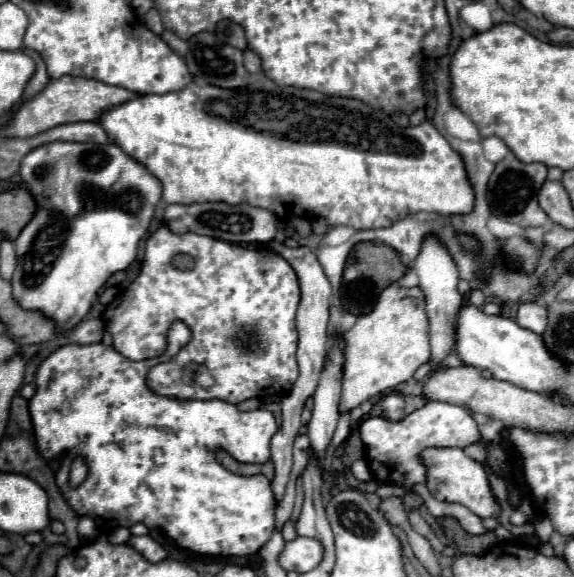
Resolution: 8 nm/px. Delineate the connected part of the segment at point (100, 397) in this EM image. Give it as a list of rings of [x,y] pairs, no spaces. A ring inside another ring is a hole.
[[[175,322],[169,328],[167,334],[167,350],[151,360],[141,360],[141,362],[133,362],[125,356],[121,356],[119,352],[115,352],[113,346],[105,346],[105,344],[89,344],[89,346],[75,346],[75,344],[67,344],[61,346],[57,352],[53,352],[49,358],[45,358],[37,370],[37,394],[29,400],[29,410],[31,410],[31,420],[33,420],[33,428],[35,428],[35,440],[37,440],[37,448],[45,458],[55,458],[59,454],[65,454],[63,462],[61,462],[61,470],[57,470],[55,480],[57,486],[61,486],[59,490],[63,492],[63,496],[67,498],[69,506],[79,514],[79,516],[93,516],[97,520],[99,526],[103,526],[105,530],[113,530],[117,526],[133,526],[137,522],[143,522],[147,528],[161,528],[165,530],[179,546],[193,550],[197,554],[211,554],[211,556],[247,556],[247,554],[255,554],[273,534],[275,530],[275,496],[271,490],[271,482],[263,476],[239,476],[235,472],[229,472],[227,468],[223,468],[217,460],[215,460],[215,452],[217,448],[223,448],[225,452],[229,452],[237,462],[245,462],[245,464],[265,464],[271,460],[271,438],[277,432],[277,422],[273,418],[273,414],[269,410],[253,410],[253,412],[239,412],[237,406],[223,402],[223,400],[171,400],[165,396],[157,396],[153,394],[147,384],[145,384],[145,376],[149,372],[151,366],[161,364],[171,360],[191,338],[189,328],[183,322]],[[75,456],[81,456],[89,468],[87,478],[83,480],[83,484],[79,488],[71,488],[69,486],[69,466],[75,460]]]

